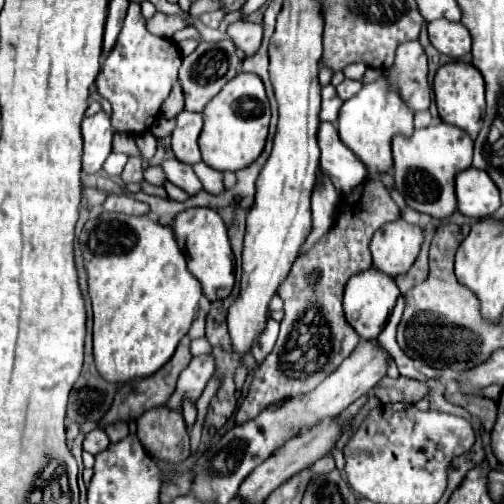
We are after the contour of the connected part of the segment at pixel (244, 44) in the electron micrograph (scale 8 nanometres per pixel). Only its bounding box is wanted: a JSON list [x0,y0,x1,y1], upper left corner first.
[226,20,262,56]

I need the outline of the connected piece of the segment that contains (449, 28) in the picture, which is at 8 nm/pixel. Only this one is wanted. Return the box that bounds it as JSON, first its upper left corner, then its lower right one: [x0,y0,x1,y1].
[428,20,470,58]

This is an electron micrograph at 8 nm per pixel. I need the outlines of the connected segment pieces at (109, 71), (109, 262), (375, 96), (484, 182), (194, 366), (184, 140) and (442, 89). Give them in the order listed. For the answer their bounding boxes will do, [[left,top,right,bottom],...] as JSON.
[[96,2,182,134],[80,212,202,384],[338,76,414,178],[456,168,500,218],[166,354,216,412],[172,110,202,164],[434,62,486,140]]

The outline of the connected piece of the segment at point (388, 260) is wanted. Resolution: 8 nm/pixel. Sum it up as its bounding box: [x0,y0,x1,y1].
[370,220,424,276]

